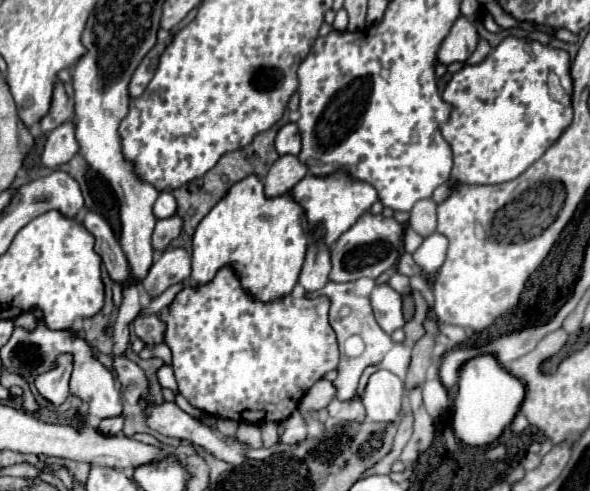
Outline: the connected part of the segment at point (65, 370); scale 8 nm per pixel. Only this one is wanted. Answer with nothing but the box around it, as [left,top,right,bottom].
[34,354,72,406]

